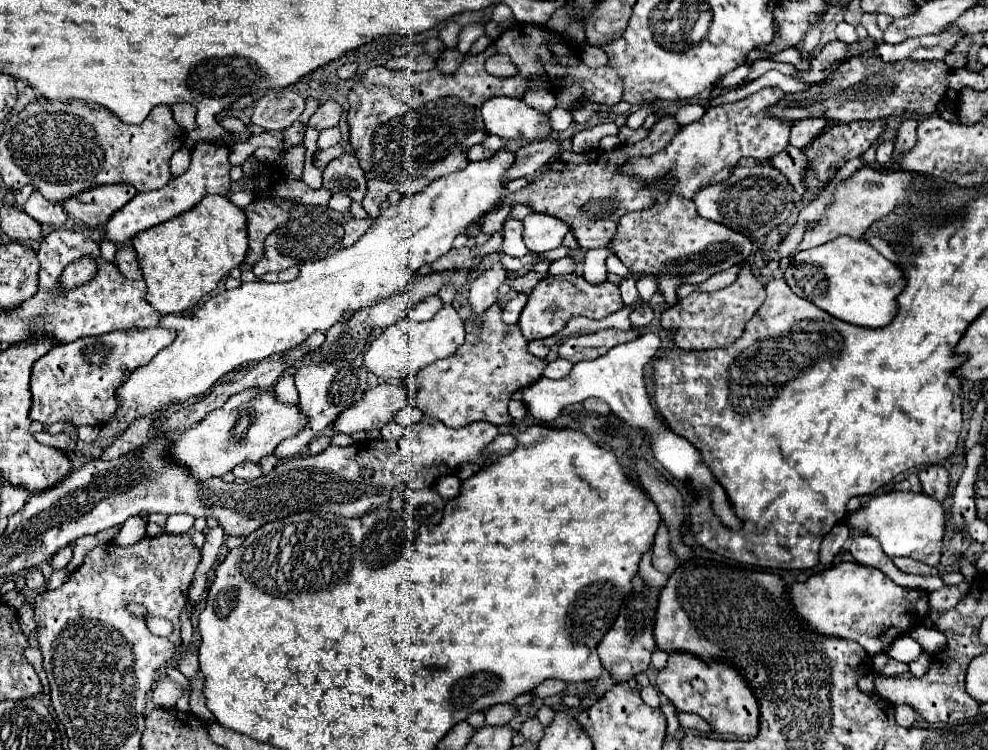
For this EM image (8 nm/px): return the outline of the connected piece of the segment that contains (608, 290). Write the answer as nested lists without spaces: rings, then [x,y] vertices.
[[[577,274],[545,276],[529,294],[529,300],[519,318],[519,328],[527,340],[537,340],[537,338],[547,338],[561,332],[567,318],[573,314],[581,314],[591,320],[601,320],[617,312],[619,308],[623,308],[619,286],[609,280],[601,284],[589,284],[583,276],[577,276]]]

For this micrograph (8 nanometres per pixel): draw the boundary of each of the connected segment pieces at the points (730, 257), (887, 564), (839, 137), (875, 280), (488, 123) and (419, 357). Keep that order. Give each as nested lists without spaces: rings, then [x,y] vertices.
[[[673,194],[667,200],[655,202],[647,210],[621,216],[617,234],[613,236],[613,250],[617,258],[631,270],[629,276],[655,274],[667,304],[675,304],[675,288],[679,284],[701,284],[709,276],[747,260],[751,248],[751,238],[733,232],[723,224],[697,216],[693,200]]]
[[[857,536],[849,548],[853,560],[861,566],[871,566],[881,570],[883,574],[887,574],[895,584],[899,586],[909,586],[909,588],[921,588],[925,592],[933,592],[933,590],[941,590],[947,584],[939,578],[939,576],[917,576],[917,574],[907,574],[901,572],[889,556],[885,556],[885,552],[881,552],[881,546],[877,544],[877,540],[873,540],[871,536]]]
[[[855,120],[855,122],[839,122],[835,126],[827,126],[803,152],[807,156],[807,170],[805,170],[805,198],[811,200],[817,190],[821,190],[827,180],[831,180],[839,166],[843,166],[851,158],[859,158],[885,130],[885,120]]]
[[[835,238],[817,248],[801,250],[787,262],[783,278],[789,288],[829,312],[831,316],[867,328],[883,328],[895,316],[895,298],[905,288],[903,272],[897,264],[883,258],[863,238]]]
[[[491,98],[481,106],[487,132],[505,140],[531,140],[549,136],[545,114],[533,110],[519,98]]]
[[[452,284],[443,286],[438,294],[443,302],[443,308],[441,312],[437,312],[435,318],[427,322],[415,322],[409,318],[401,318],[397,320],[397,324],[387,326],[383,334],[375,338],[369,350],[365,352],[365,366],[379,378],[403,380],[403,378],[417,376],[421,368],[425,368],[427,364],[433,364],[435,360],[449,358],[465,342],[465,324],[452,306],[455,294]]]

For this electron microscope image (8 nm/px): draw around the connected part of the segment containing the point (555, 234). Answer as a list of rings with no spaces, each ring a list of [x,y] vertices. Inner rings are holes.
[[[535,212],[531,216],[523,218],[523,240],[527,248],[535,254],[559,248],[565,234],[571,230],[563,220],[557,220],[555,216]]]

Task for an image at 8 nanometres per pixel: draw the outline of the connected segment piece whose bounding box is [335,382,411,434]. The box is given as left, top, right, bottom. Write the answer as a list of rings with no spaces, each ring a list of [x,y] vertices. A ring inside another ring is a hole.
[[[383,382],[365,392],[365,396],[347,408],[337,420],[335,430],[343,434],[353,434],[357,430],[383,428],[403,410],[411,400],[409,386],[405,382]]]

